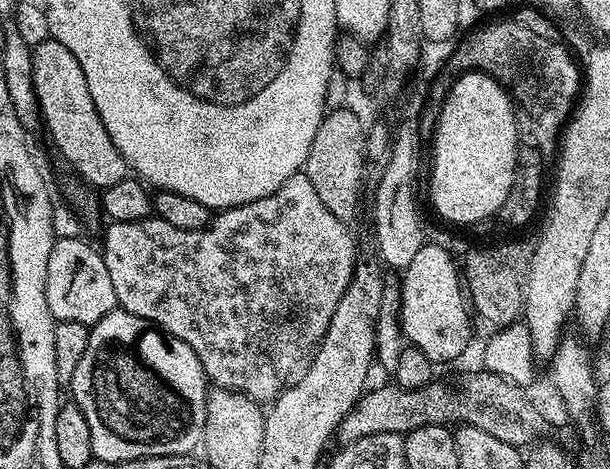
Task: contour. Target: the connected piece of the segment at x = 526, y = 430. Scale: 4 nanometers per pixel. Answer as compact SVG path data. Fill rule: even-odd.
M479 370L460 388L435 380L423 388L403 389L390 382L363 393L337 427L335 438L340 445L349 445L363 436L375 434L406 435L415 428L448 424L469 425L492 434L495 438L518 448L525 448L540 439L547 426L522 391L504 375ZM455 422L455 423L453 423Z

